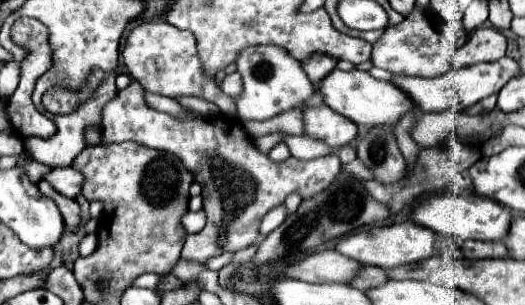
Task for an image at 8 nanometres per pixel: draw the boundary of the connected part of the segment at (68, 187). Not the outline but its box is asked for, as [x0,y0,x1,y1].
[44,167,84,199]

